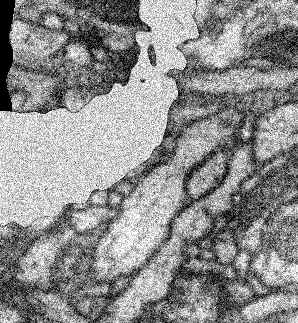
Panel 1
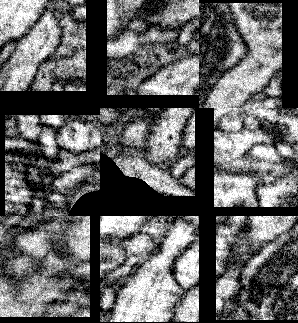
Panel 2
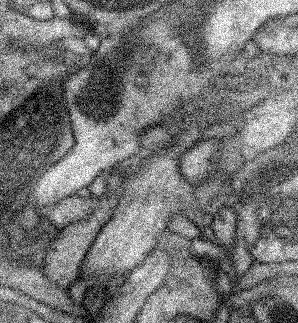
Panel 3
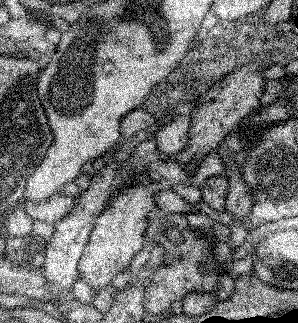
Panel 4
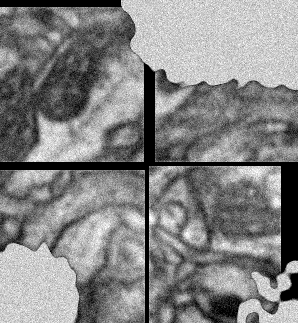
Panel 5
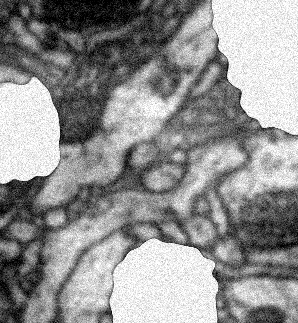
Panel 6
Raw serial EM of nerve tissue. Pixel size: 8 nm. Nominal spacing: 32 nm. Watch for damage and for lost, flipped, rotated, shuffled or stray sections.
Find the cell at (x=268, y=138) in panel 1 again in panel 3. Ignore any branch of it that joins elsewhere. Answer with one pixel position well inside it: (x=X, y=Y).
(x=272, y=121)

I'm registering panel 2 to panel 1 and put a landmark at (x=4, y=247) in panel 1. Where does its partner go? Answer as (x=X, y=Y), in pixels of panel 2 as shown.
(x=100, y=128)

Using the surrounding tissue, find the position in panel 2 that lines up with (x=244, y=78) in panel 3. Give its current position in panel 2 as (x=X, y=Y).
(x=133, y=57)

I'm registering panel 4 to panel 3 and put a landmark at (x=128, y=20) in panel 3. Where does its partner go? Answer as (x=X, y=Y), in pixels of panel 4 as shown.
(x=84, y=10)

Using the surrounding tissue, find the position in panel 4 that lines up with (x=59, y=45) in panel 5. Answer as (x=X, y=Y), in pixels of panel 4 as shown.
(x=59, y=41)

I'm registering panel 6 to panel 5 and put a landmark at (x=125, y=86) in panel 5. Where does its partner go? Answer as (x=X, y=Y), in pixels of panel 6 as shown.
(x=136, y=105)

